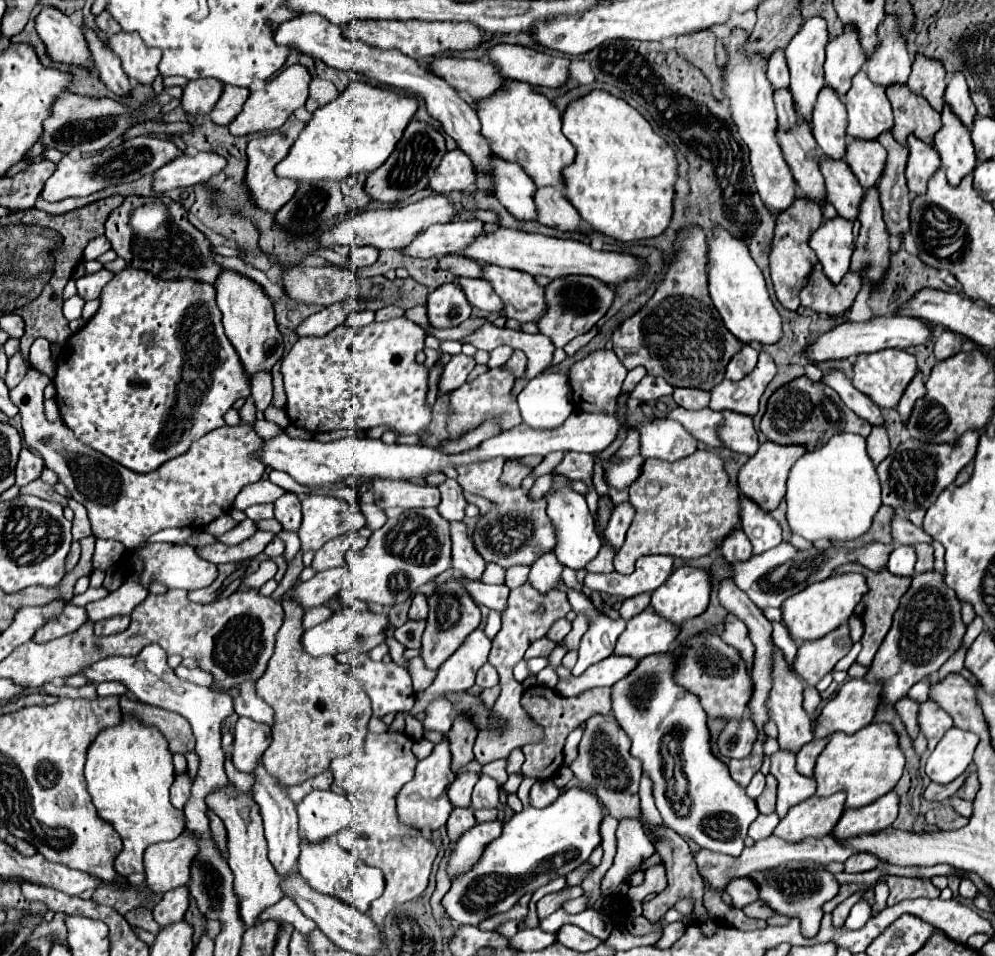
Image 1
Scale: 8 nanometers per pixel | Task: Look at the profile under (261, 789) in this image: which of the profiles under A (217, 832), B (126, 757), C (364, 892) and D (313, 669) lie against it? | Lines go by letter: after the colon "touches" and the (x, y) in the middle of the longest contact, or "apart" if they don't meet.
A: apart
B: apart
C: touches (298, 855)
D: touches (271, 774)

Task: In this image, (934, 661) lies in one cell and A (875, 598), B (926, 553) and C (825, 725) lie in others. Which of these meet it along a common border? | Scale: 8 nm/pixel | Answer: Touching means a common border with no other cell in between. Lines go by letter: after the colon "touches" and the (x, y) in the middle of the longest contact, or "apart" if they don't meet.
A: touches (891, 621)
B: touches (923, 572)
C: touches (874, 683)

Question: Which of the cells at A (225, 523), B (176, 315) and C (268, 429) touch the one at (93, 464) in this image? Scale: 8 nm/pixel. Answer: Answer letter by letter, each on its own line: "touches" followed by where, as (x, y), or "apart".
A: touches (215, 520)
B: touches (126, 466)
C: touches (256, 433)

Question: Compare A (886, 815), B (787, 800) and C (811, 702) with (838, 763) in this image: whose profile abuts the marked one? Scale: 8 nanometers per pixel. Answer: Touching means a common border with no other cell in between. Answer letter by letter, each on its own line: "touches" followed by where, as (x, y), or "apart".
A: touches (870, 803)
B: touches (815, 785)
C: apart

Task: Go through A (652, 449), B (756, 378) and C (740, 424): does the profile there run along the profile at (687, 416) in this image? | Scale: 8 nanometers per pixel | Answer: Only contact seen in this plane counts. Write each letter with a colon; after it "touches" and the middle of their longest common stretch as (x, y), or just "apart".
A: touches (682, 426)
B: touches (714, 409)
C: touches (717, 428)

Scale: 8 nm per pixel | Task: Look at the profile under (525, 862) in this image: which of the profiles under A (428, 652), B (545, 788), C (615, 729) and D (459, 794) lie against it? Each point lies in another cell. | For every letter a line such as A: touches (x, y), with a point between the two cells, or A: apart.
A: apart
B: touches (549, 804)
C: touches (595, 795)
D: apart

